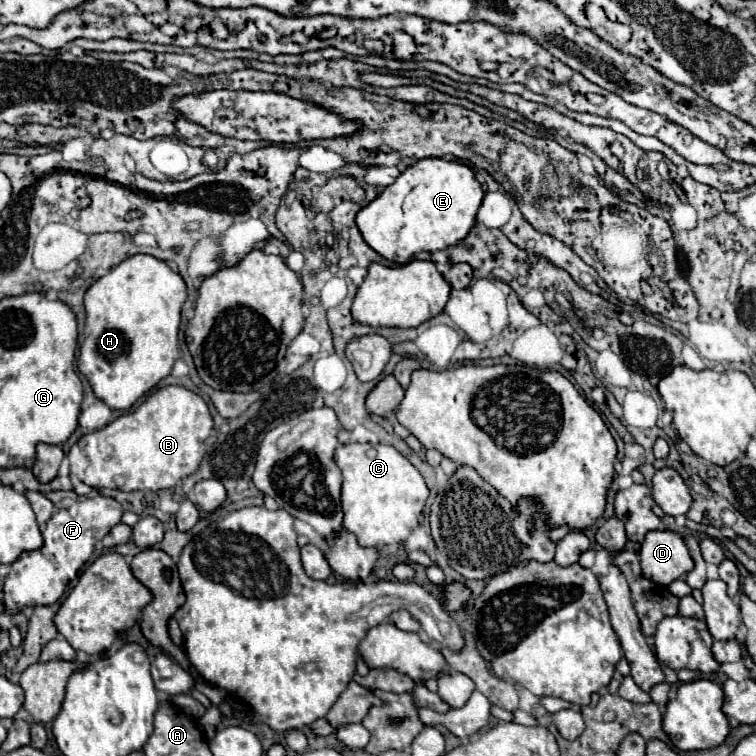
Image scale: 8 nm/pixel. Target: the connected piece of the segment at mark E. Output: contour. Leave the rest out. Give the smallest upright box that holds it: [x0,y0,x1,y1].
[356,158,484,264]

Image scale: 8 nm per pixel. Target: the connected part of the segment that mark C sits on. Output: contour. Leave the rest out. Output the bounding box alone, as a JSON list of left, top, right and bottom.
[334,444,430,548]

